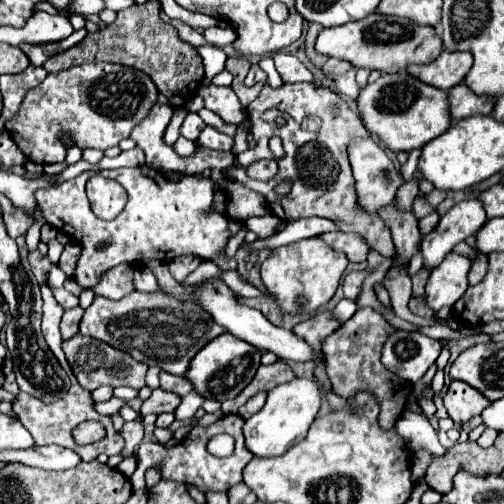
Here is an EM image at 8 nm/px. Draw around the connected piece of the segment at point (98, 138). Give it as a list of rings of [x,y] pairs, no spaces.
[[[105,62],[81,64],[57,74],[47,74],[39,86],[25,94],[17,114],[5,122],[5,130],[31,162],[63,162],[67,154],[61,142],[63,134],[81,150],[107,150],[117,146],[123,138],[129,138],[131,130],[151,112],[157,96],[159,92],[153,80],[139,70]]]

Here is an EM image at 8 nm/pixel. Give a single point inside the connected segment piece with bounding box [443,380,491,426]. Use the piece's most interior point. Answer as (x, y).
(462, 402)

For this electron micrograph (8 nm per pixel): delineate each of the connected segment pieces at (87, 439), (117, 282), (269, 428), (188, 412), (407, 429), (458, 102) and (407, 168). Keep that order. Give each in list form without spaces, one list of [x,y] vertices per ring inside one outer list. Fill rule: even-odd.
[[[83,422],[74,428],[72,434],[78,445],[87,445],[100,441],[105,428],[99,422]]]
[[[119,264],[115,268],[111,268],[101,280],[99,284],[93,288],[95,294],[111,298],[111,300],[121,300],[123,296],[127,296],[129,292],[133,292],[135,288],[131,288],[131,276],[133,276],[133,266],[129,264]]]
[[[293,378],[291,382],[273,388],[267,396],[265,406],[257,414],[253,414],[243,426],[247,448],[255,456],[263,458],[287,452],[291,446],[295,446],[307,436],[307,430],[313,424],[319,408],[321,408],[321,386],[311,378]]]
[[[189,392],[175,410],[175,418],[179,420],[191,418],[201,404],[203,404],[203,396],[199,396],[197,392]]]
[[[403,412],[401,418],[395,424],[397,432],[405,438],[409,448],[415,452],[417,448],[425,448],[433,452],[435,456],[443,456],[447,450],[439,444],[437,432],[429,424],[427,416],[415,414],[415,412]]]
[[[459,84],[449,90],[449,110],[453,122],[475,116],[475,114],[491,114],[495,108],[495,98],[491,96],[479,96],[471,92],[465,84]]]
[[[409,152],[409,158],[407,158],[407,162],[403,164],[403,168],[401,168],[401,174],[403,174],[403,178],[405,180],[409,180],[411,178],[411,174],[417,170],[417,160],[419,160],[419,152]]]

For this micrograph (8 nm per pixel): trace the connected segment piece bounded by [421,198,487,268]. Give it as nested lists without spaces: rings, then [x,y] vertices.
[[[463,200],[455,204],[439,222],[439,226],[425,236],[423,240],[423,258],[427,268],[435,268],[443,262],[445,254],[453,250],[453,246],[461,240],[465,240],[471,234],[477,234],[477,230],[487,222],[487,216],[483,212],[483,202]]]

